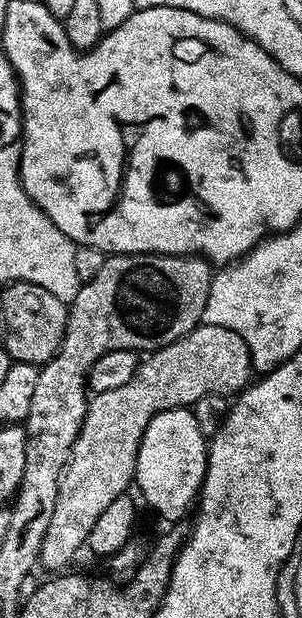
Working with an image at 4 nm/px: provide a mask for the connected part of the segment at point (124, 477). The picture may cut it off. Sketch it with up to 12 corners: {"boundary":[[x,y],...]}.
{"boundary":[[200,323],[94,393],[39,564],[132,487],[155,415],[238,394],[245,340]]}

